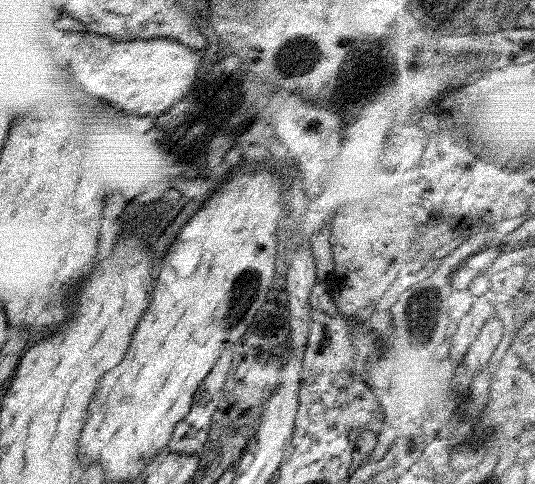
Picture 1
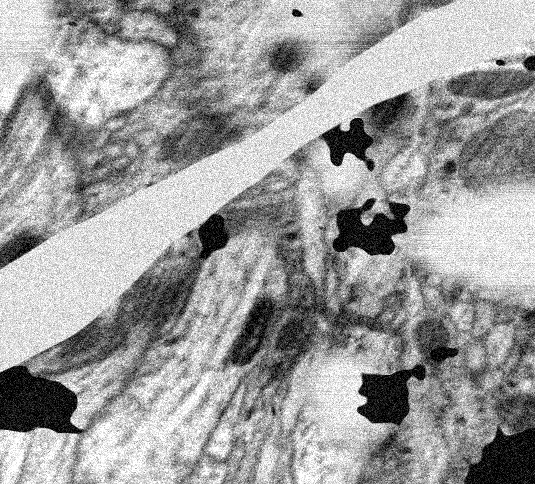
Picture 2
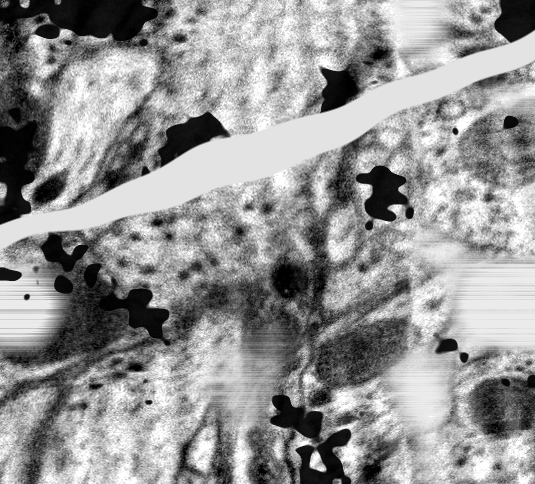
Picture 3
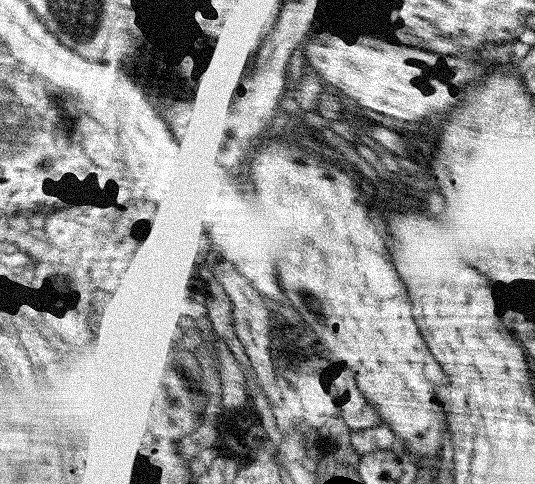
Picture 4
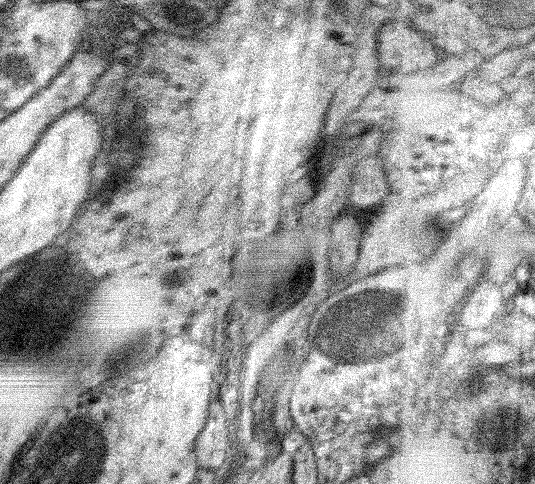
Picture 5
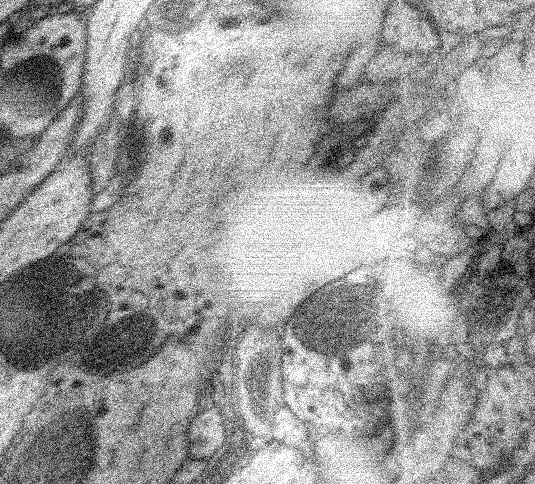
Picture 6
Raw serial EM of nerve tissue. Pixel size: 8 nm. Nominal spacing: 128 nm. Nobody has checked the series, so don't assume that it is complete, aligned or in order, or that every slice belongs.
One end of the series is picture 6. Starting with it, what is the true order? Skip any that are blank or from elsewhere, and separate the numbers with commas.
6, 5, 3, 2, 1, 4

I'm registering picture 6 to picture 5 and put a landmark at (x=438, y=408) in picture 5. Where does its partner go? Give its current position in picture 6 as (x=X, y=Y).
(x=426, y=400)

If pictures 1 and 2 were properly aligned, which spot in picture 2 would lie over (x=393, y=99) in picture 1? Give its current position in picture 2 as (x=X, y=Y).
(x=410, y=124)

